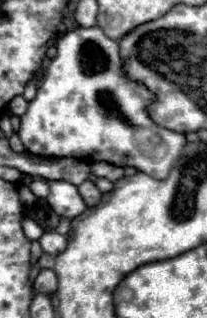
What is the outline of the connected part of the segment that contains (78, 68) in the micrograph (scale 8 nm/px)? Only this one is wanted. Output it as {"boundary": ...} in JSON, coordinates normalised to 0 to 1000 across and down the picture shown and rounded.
{"boundary":[[[478,82],[362,88],[275,126],[275,176],[246,189],[179,302],[101,365],[82,421],[140,484],[420,509],[498,503],[807,560],[903,440],[884,421],[739,390],[710,333],[749,308],[729,283],[604,239],[565,126],[507,113]]]}

